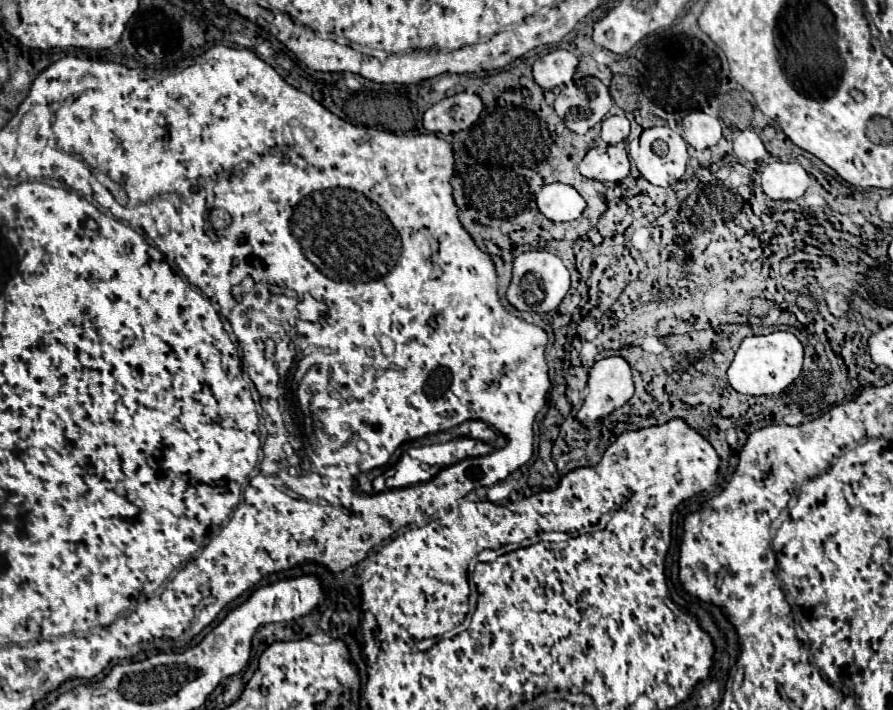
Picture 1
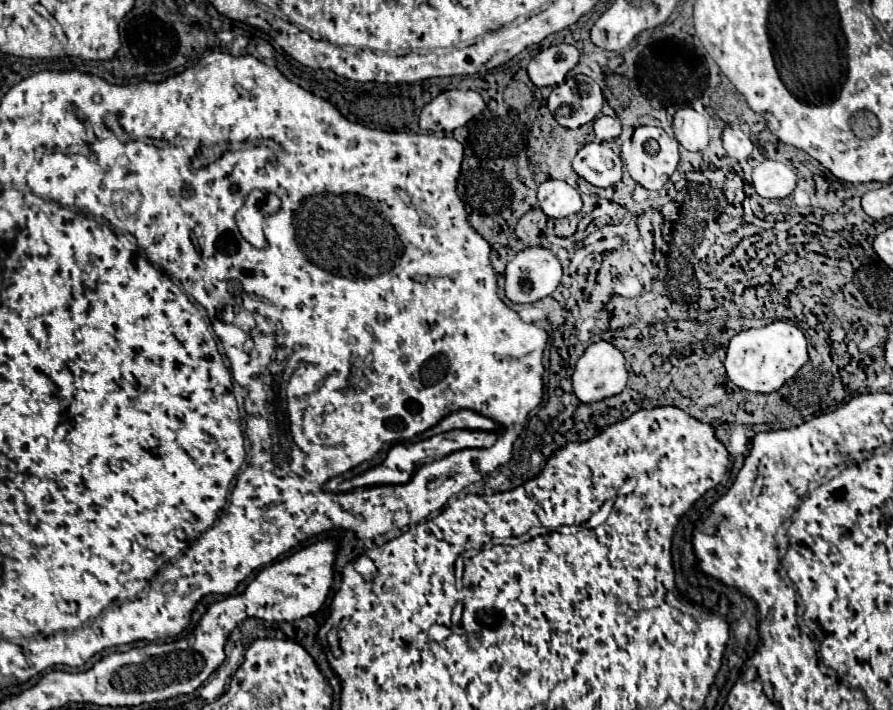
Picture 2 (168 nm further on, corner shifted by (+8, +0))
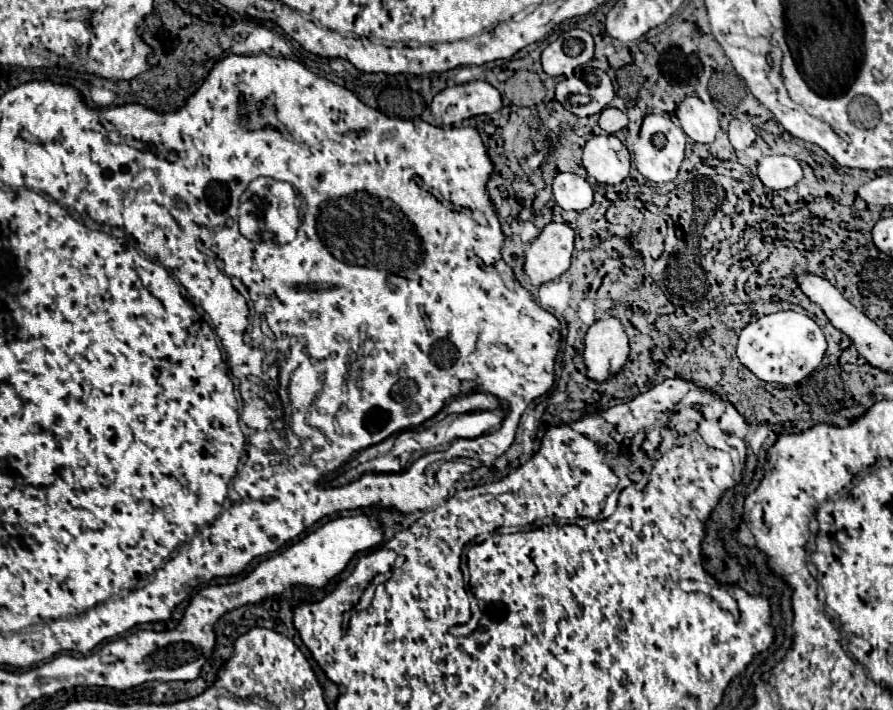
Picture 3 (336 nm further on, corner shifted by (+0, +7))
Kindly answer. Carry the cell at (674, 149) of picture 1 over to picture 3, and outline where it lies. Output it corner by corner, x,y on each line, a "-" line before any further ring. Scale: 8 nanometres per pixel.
649,114
643,120
641,132
637,136
637,140
633,142
633,160
637,170
651,182
671,182
677,176
677,170
683,162
685,156
685,142
687,142
687,134
675,126
669,118
657,116
657,114

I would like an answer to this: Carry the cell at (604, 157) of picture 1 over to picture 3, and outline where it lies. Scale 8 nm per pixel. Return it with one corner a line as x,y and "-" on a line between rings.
593,136
583,150
583,166
601,184
619,184
629,174
629,152
617,136

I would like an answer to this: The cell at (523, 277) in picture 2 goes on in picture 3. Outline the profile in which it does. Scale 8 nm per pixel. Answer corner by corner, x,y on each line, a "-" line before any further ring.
547,224
525,252
523,268
531,284
539,286
557,280
563,272
567,272
573,250
575,230
567,224

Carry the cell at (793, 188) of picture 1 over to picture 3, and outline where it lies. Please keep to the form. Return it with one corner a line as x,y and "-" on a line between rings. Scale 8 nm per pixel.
765,156
757,166
759,180
773,190
793,188
801,178
803,170
799,162
791,156

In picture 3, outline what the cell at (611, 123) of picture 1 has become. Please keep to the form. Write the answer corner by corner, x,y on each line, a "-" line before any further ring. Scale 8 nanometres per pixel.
605,108
599,116
599,126
607,132
607,134
615,134
617,130
625,128
629,124
627,114
617,110
617,108

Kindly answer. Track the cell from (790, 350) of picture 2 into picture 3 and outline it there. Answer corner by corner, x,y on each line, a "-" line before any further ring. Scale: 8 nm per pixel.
787,310
775,312
751,322
739,334
737,356
743,366
747,366
763,382
779,382
785,386
797,384
809,376
823,360
827,350
827,340
821,328
805,314

